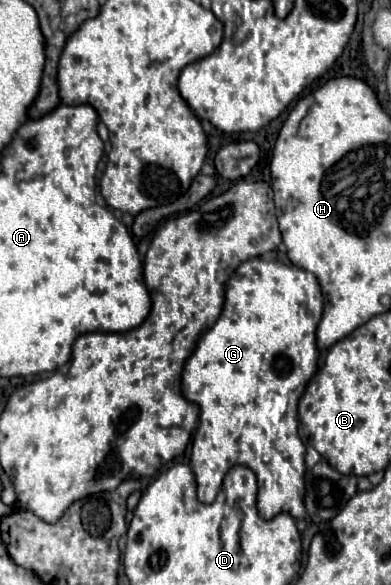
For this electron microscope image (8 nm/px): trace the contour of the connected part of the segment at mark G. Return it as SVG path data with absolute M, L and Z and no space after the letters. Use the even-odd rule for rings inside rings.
M252 259L242 263L234 275L230 277L228 285L226 285L226 303L224 303L224 311L220 315L220 319L216 321L216 325L200 339L200 343L196 345L196 351L192 353L192 357L186 361L184 365L184 373L182 373L182 393L188 401L194 401L200 405L200 425L196 429L194 435L194 443L192 443L192 471L198 483L198 501L200 503L212 503L224 475L228 473L228 469L232 465L246 465L256 473L258 484L257 493L257 510L262 519L272 519L278 513L288 511L294 519L302 519L306 523L310 523L308 519L308 511L304 511L304 475L306 475L306 447L300 441L298 435L298 417L296 417L296 407L298 407L298 399L304 393L304 387L308 385L308 381L312 379L312 375L316 375L318 371L318 359L320 359L320 351L316 345L316 327L318 321L322 317L322 307L324 307L324 297L320 291L320 283L318 279L310 273L304 271L300 267L294 265L284 265L278 261L264 261L264 259Z

